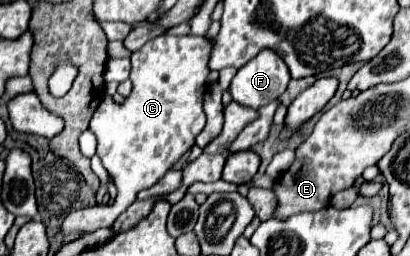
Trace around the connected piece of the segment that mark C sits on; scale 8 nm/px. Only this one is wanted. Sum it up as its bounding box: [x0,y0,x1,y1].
[62,36,212,238]

